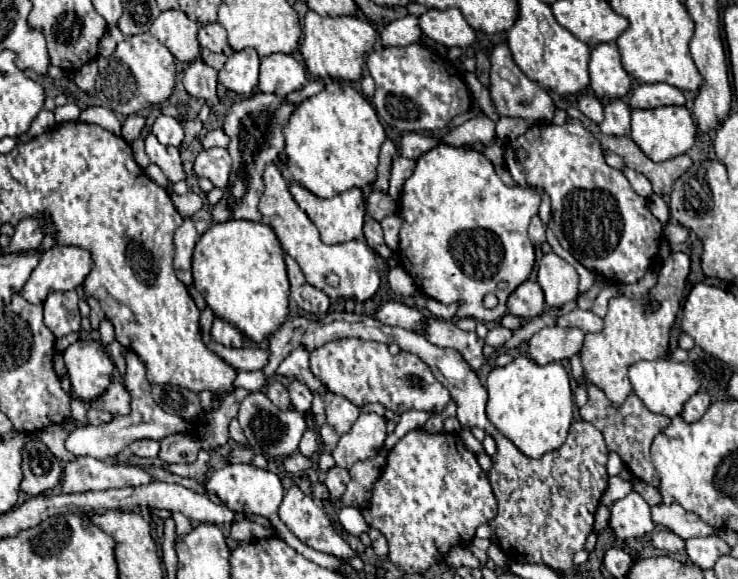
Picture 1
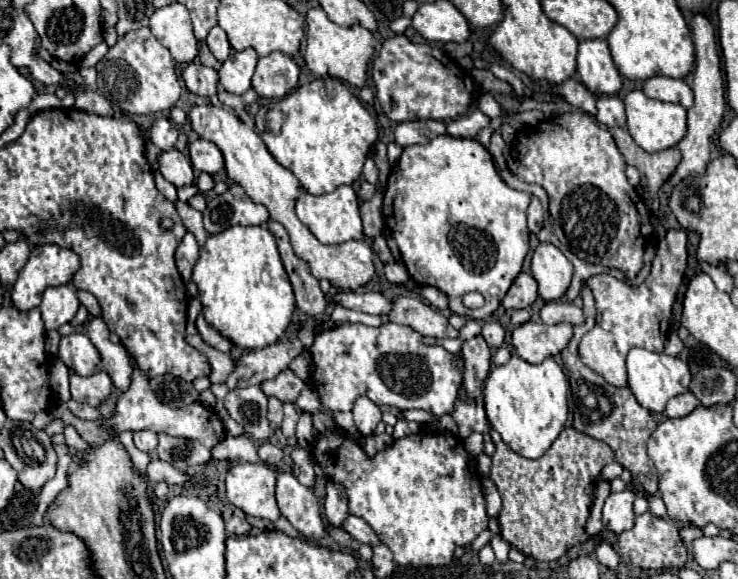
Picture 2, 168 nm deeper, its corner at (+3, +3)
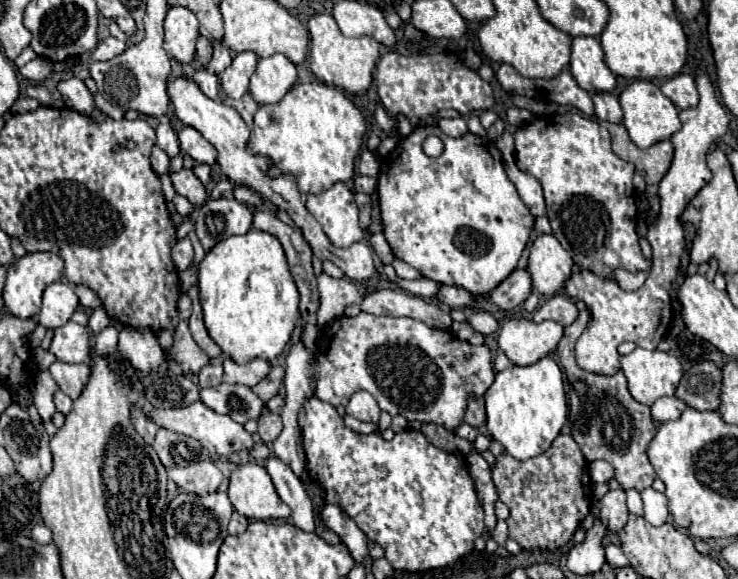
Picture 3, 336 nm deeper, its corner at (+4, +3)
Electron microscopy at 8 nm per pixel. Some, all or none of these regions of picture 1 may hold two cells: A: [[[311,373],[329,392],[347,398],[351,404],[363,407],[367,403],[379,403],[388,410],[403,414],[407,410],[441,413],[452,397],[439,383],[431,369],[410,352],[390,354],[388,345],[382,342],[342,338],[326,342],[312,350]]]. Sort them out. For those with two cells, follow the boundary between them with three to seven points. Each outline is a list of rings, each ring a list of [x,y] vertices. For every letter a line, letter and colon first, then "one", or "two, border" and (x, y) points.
A: one

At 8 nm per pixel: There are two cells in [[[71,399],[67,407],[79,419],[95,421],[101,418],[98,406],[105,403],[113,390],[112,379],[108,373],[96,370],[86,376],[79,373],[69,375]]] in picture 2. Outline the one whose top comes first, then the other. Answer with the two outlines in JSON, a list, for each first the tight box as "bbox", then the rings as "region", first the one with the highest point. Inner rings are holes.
[{"bbox":[69,370,114,408],"region":[[[96,370],[86,376],[79,373],[72,373],[69,376],[71,399],[91,407],[98,408],[99,405],[105,403],[114,387],[108,373],[101,370]]]},{"bbox":[67,399,101,421],"region":[[[74,399],[67,401],[67,407],[70,412],[76,415],[79,419],[95,421],[95,419],[101,418],[101,413],[98,411],[97,407],[91,407],[85,403],[79,403]]]}]

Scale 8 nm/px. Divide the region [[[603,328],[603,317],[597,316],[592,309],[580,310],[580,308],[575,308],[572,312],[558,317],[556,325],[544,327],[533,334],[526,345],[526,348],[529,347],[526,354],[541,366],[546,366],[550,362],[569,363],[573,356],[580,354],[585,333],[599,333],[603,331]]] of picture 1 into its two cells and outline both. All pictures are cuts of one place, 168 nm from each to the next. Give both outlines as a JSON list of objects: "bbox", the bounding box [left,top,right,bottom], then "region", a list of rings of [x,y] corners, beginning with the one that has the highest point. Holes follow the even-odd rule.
[{"bbox":[556,308,604,333],"region":[[[580,308],[558,317],[556,325],[560,328],[580,328],[585,333],[599,333],[604,328],[603,317],[597,316],[592,309],[580,310]]]},{"bbox":[526,325,585,366],"region":[[[559,325],[544,327],[528,340],[526,350],[528,357],[541,366],[550,362],[569,363],[570,359],[579,355],[585,332],[580,328],[560,328]]]}]

